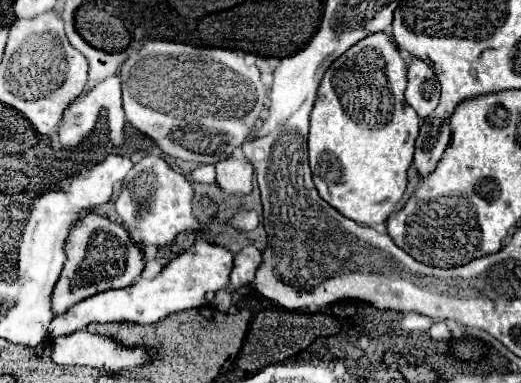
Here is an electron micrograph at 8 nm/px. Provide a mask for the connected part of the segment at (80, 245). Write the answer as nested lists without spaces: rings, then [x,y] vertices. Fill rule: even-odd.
[[[86,213],[72,227],[66,245],[66,255],[66,265],[52,293],[54,313],[64,313],[64,309],[72,307],[76,301],[84,301],[84,297],[92,297],[94,293],[120,289],[122,285],[128,287],[136,277],[140,277],[144,269],[144,253],[130,241],[126,227],[96,213]]]

